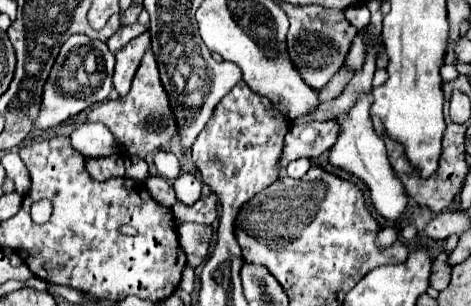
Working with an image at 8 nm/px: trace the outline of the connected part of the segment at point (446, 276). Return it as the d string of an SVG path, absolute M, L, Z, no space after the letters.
M442 248L442 252L436 252L436 256L438 256L438 268L434 270L434 274L432 274L432 286L436 288L436 290L444 290L448 284L450 284L450 276L452 276L452 266L448 264L448 258L450 258L450 254L448 252L444 252L444 248Z

